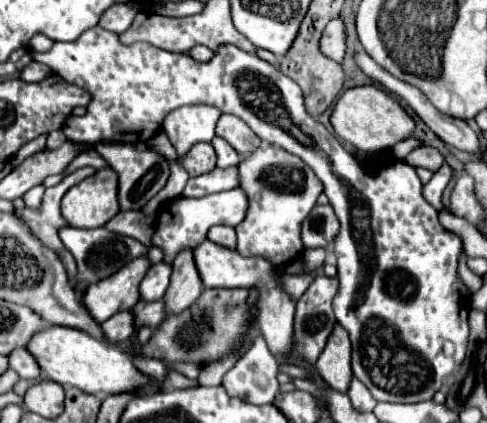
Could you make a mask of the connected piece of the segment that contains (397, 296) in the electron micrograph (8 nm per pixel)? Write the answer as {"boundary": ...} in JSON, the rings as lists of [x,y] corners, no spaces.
{"boundary":[[[96,26],[86,30],[74,42],[56,42],[52,50],[44,54],[30,50],[30,56],[32,60],[50,66],[66,82],[92,94],[86,114],[70,116],[62,128],[72,142],[148,142],[160,130],[168,112],[184,104],[204,102],[242,118],[264,142],[300,156],[322,180],[324,194],[340,220],[340,234],[334,242],[340,288],[332,300],[332,308],[336,320],[350,332],[354,376],[366,384],[378,402],[422,402],[432,400],[444,380],[460,368],[468,344],[466,318],[470,312],[470,292],[458,276],[462,242],[440,226],[436,210],[432,210],[422,196],[422,182],[414,166],[406,162],[390,162],[378,174],[364,174],[356,158],[306,112],[300,86],[276,66],[254,54],[244,54],[236,50],[236,46],[220,46],[218,54],[202,64],[188,54],[168,54],[146,42],[124,46],[118,40],[118,34]]]}

